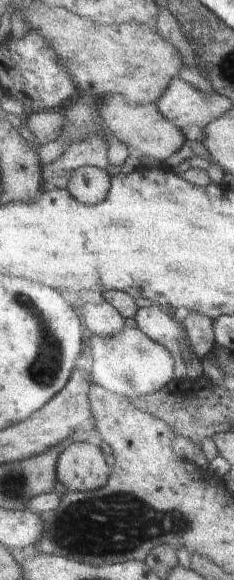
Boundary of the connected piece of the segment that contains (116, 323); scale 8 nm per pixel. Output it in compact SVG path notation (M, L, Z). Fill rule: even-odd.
M105 299L100 302L80 301L79 309L82 318L85 319L89 336L95 334L113 335L124 326L124 317Z

